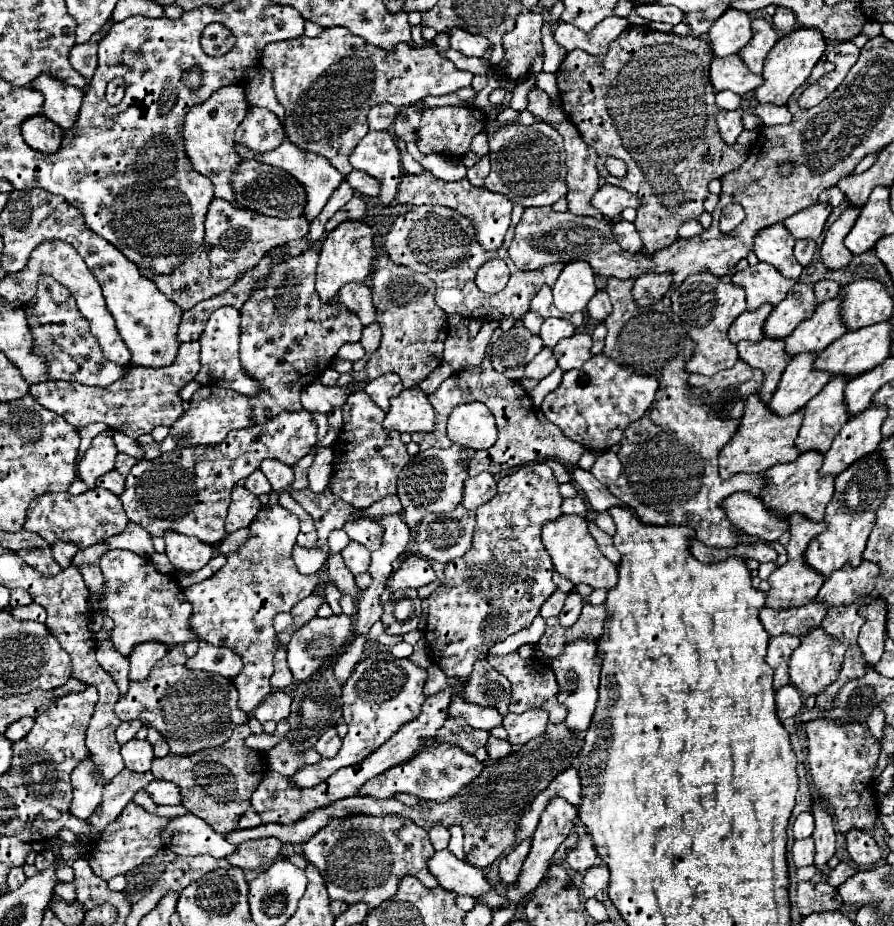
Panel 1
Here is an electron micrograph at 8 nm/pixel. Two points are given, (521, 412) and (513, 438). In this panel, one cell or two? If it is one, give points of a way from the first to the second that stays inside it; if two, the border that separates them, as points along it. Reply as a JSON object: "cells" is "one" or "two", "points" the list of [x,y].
{"cells":"one","points":[[512,425]]}

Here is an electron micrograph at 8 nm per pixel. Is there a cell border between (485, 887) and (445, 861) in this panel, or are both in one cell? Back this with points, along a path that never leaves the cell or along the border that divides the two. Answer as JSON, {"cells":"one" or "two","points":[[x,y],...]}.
{"cells":"one","points":[[475,879]]}

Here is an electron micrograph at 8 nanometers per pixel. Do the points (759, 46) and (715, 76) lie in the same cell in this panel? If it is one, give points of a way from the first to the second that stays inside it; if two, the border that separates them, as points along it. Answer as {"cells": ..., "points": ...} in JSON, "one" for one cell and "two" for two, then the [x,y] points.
{"cells":"two","points":[[738,54],[742,58],[742,61],[746,63],[748,69],[752,71],[752,73],[757,73],[758,75],[762,74]]}

